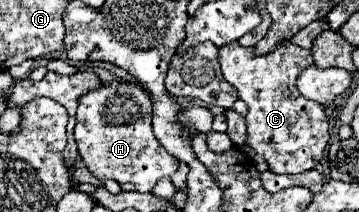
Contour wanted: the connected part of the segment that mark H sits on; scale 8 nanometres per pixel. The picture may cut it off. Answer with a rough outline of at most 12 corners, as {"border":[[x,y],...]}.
{"border":[[110,82],[80,98],[74,138],[98,180],[152,192],[178,160],[150,96]]}

